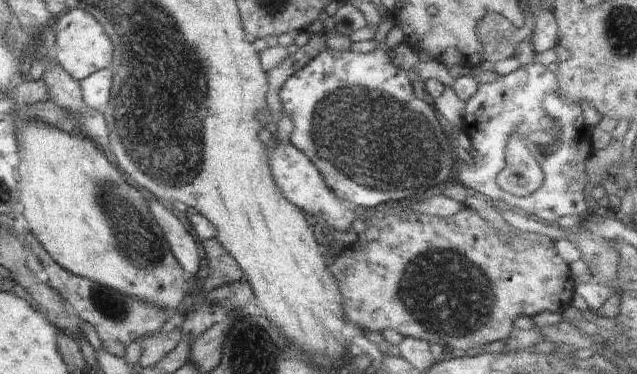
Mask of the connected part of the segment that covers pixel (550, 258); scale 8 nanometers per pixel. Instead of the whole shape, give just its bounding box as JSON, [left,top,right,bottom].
[328,208,574,350]

